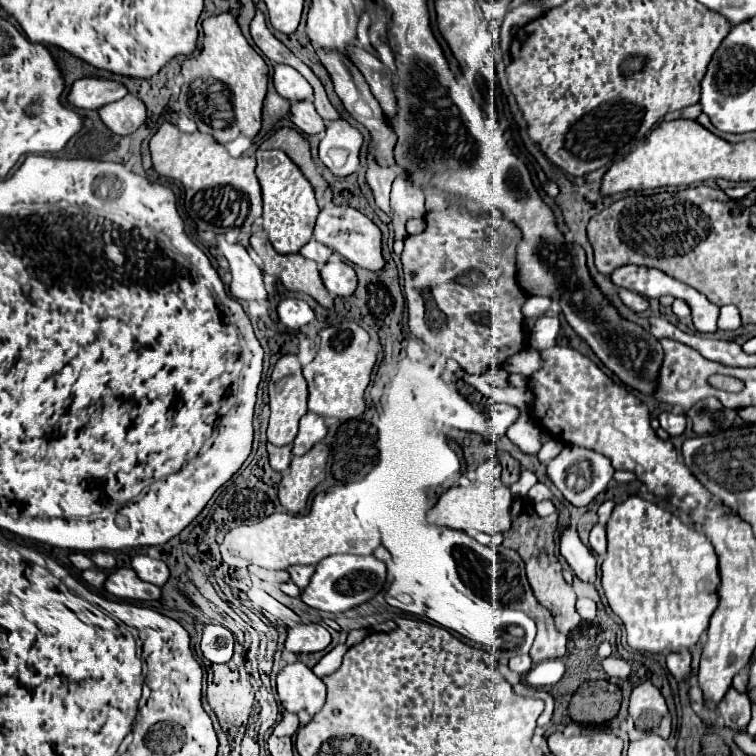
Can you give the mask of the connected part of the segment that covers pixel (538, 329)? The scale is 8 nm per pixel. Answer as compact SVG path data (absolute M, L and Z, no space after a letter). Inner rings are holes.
M541 316L541 318L537 318L537 322L533 326L533 332L529 336L529 346L539 350L539 352L555 346L559 330L561 330L559 318L555 318L555 316Z

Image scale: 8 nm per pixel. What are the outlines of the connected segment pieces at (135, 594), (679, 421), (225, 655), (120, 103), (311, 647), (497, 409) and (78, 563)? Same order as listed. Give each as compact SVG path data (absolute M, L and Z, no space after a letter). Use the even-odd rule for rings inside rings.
M117 568L109 574L105 588L125 600L141 600L141 602L151 602L161 598L161 588L155 584L149 584L141 580L133 568Z
M661 412L659 414L661 428L667 430L671 436L679 436L685 430L685 416L683 414L673 414L673 412Z
M207 624L203 628L203 638L201 638L201 650L203 656L213 662L213 664L225 664L233 656L233 634L229 628L221 624Z
M127 94L125 98L103 106L99 116L113 134L129 136L145 122L145 104L133 94Z
M299 624L295 628L289 628L285 648L295 654L309 654L325 650L331 642L331 634L327 628L319 624Z
M489 404L485 406L485 416L495 436L503 436L507 426L519 416L519 410L509 404Z
M73 552L73 554L69 556L69 560L71 560L71 564L73 564L75 568L79 568L79 570L89 570L89 568L95 566L93 560L91 560L87 554L83 554L83 552Z

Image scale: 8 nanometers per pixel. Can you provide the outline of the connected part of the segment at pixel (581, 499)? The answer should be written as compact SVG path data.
M565 444L561 454L547 464L549 478L563 492L563 496L575 506L585 506L599 492L603 492L607 488L607 484L611 482L613 472L615 472L615 468L611 466L611 460L607 456L601 456L601 454L593 452L593 450L579 448L579 446L573 446L573 444Z

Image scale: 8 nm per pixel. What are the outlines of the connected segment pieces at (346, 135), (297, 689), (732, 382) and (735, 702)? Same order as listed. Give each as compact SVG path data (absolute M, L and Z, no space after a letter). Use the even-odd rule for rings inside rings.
M345 120L327 122L325 138L319 144L319 160L331 170L333 176L345 178L359 168L359 150L363 136Z
M303 662L287 664L277 674L277 692L283 708L293 714L307 710L313 716L325 704L325 684Z
M711 376L709 378L709 384L713 388L719 388L719 390L725 390L725 392L741 392L743 390L743 382L739 378L729 378L729 376Z
M731 688L723 702L717 704L717 714L725 728L731 728L733 732L745 730L751 720L751 702L745 698L745 694L739 694L735 688Z

